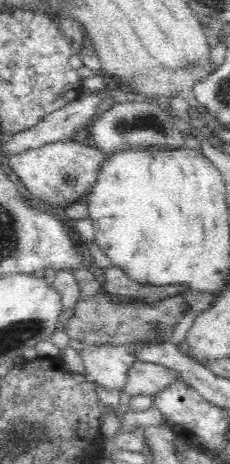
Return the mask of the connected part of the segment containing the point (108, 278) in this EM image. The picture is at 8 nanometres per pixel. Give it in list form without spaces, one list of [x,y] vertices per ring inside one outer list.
[[[115,266],[99,272],[102,287],[100,293],[110,298],[115,304],[154,304],[157,301],[181,294],[180,289],[169,287],[140,287],[126,279],[126,275]]]

